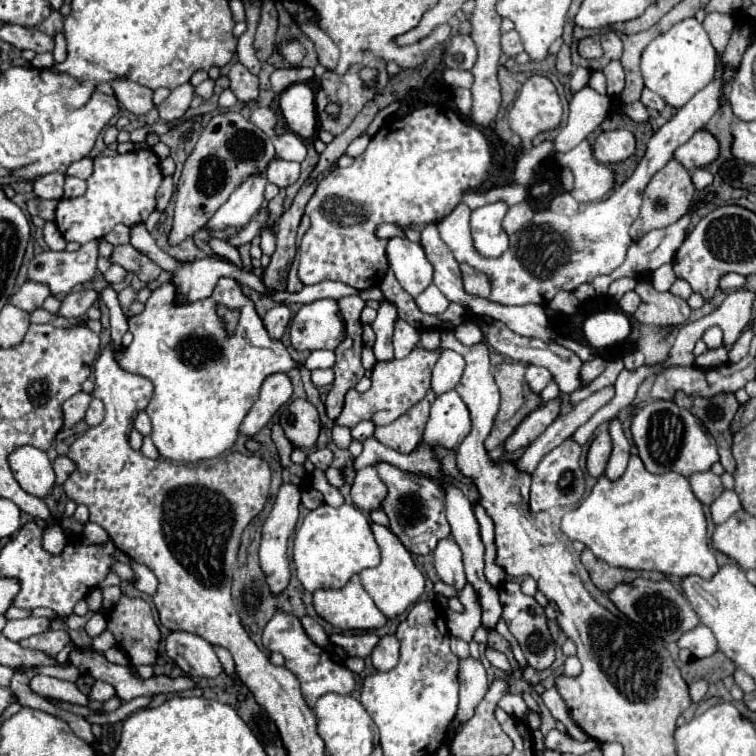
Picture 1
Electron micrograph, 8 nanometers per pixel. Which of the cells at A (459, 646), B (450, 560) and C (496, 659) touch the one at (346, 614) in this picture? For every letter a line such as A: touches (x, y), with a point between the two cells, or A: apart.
A: apart
B: apart
C: apart

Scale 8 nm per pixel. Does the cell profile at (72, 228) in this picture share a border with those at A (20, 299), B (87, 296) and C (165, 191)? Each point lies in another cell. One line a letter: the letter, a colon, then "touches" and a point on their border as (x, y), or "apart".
A: apart
B: apart
C: touches (156, 192)

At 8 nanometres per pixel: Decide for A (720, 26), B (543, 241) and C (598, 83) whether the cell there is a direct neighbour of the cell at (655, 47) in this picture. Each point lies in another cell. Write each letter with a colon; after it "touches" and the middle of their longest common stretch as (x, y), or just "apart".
A: touches (709, 40)
B: touches (701, 88)
C: apart

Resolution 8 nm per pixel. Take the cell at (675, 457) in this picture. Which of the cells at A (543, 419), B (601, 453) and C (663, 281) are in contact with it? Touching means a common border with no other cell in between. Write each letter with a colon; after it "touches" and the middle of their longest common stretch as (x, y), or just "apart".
A: apart
B: apart
C: apart

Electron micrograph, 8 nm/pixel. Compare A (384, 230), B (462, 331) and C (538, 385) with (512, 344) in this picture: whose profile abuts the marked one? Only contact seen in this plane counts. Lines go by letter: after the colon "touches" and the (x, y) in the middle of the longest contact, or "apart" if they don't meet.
A: apart
B: touches (479, 329)
C: touches (542, 366)

